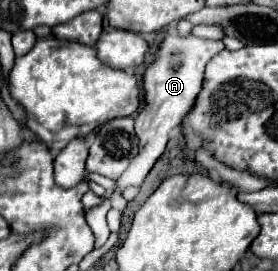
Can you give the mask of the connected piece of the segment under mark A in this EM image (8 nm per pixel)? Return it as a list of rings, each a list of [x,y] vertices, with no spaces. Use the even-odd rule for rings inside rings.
[[[167,35],[165,41],[161,43],[161,49],[157,53],[157,61],[145,71],[143,75],[143,85],[145,85],[145,107],[139,111],[137,119],[135,119],[135,135],[139,137],[139,155],[133,159],[133,163],[125,169],[125,173],[115,181],[115,189],[107,191],[101,197],[101,203],[85,209],[85,219],[91,227],[91,231],[97,237],[97,247],[101,247],[107,239],[109,239],[109,227],[107,227],[107,211],[111,209],[111,195],[113,193],[123,193],[127,187],[141,187],[143,179],[147,177],[147,173],[151,171],[151,167],[155,165],[155,161],[163,155],[167,139],[171,129],[175,129],[177,125],[181,125],[185,113],[195,105],[195,99],[201,91],[201,83],[203,83],[203,73],[205,73],[205,65],[219,53],[223,51],[223,43],[221,41],[207,41],[207,39],[197,39],[193,35],[187,37],[177,37]]]

